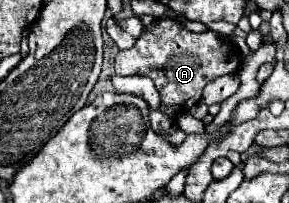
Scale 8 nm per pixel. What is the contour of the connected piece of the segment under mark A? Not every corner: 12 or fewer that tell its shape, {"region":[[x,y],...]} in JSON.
{"region":[[159,20],[115,56],[187,112],[241,52],[211,30]]}

